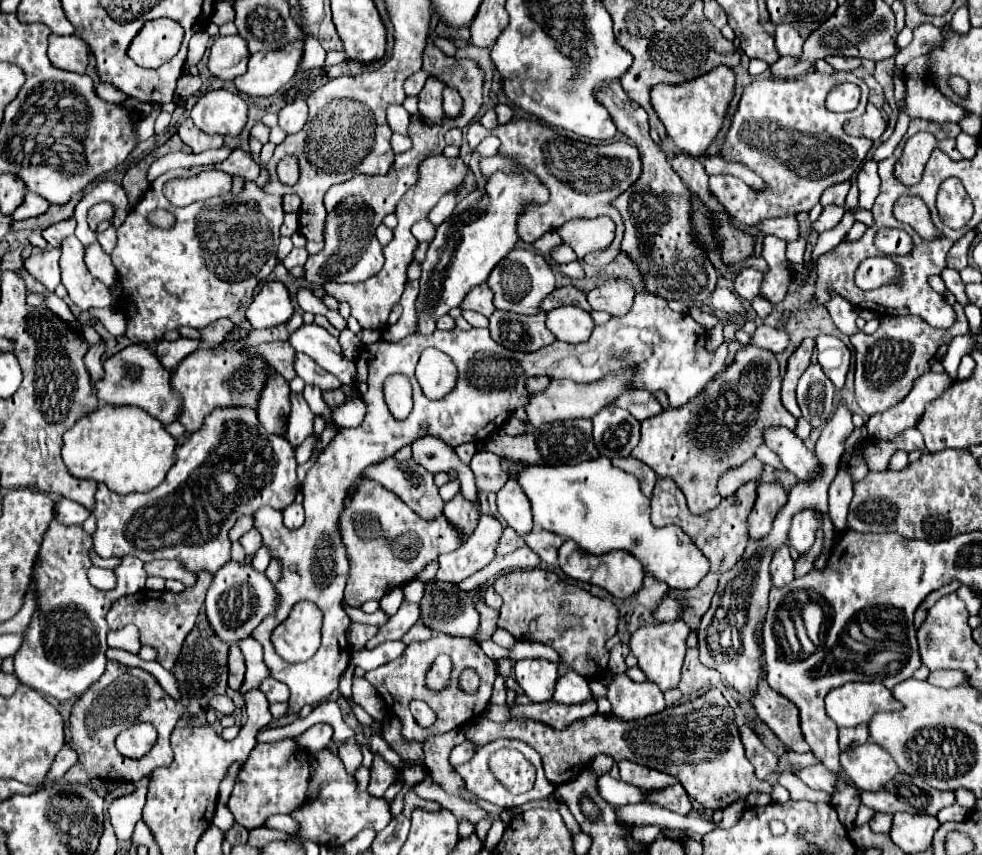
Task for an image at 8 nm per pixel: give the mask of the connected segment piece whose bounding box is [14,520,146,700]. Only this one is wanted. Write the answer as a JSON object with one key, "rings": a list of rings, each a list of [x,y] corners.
{"rings":[[[52,520],[38,550],[38,562],[42,562],[42,568],[32,568],[38,592],[36,610],[22,632],[22,646],[14,654],[14,672],[22,684],[44,692],[46,696],[54,696],[56,700],[82,696],[102,676],[108,650],[106,614],[118,598],[144,590],[146,582],[144,562],[132,558],[132,590],[96,590],[86,576],[92,566],[92,548],[92,536],[86,534],[82,526],[64,526],[58,520]]]}

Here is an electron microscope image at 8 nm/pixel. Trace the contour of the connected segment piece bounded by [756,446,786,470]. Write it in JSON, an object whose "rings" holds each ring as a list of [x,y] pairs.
{"rings":[[[760,446],[760,448],[758,448],[758,452],[756,452],[756,458],[760,458],[764,464],[774,466],[776,470],[786,470],[786,468],[782,466],[782,462],[780,462],[778,454],[776,454],[776,452],[772,452],[768,446]]]}

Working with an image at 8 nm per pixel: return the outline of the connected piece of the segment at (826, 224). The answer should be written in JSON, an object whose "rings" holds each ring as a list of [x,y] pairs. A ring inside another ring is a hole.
{"rings":[[[830,205],[823,209],[820,217],[812,225],[812,230],[817,231],[819,234],[834,228],[842,219],[845,213],[843,206]]]}

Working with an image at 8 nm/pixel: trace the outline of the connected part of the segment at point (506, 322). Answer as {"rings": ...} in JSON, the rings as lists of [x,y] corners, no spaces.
{"rings":[[[496,310],[490,316],[488,328],[500,346],[516,352],[536,352],[556,340],[556,336],[546,328],[544,312],[522,316],[516,312]]]}

